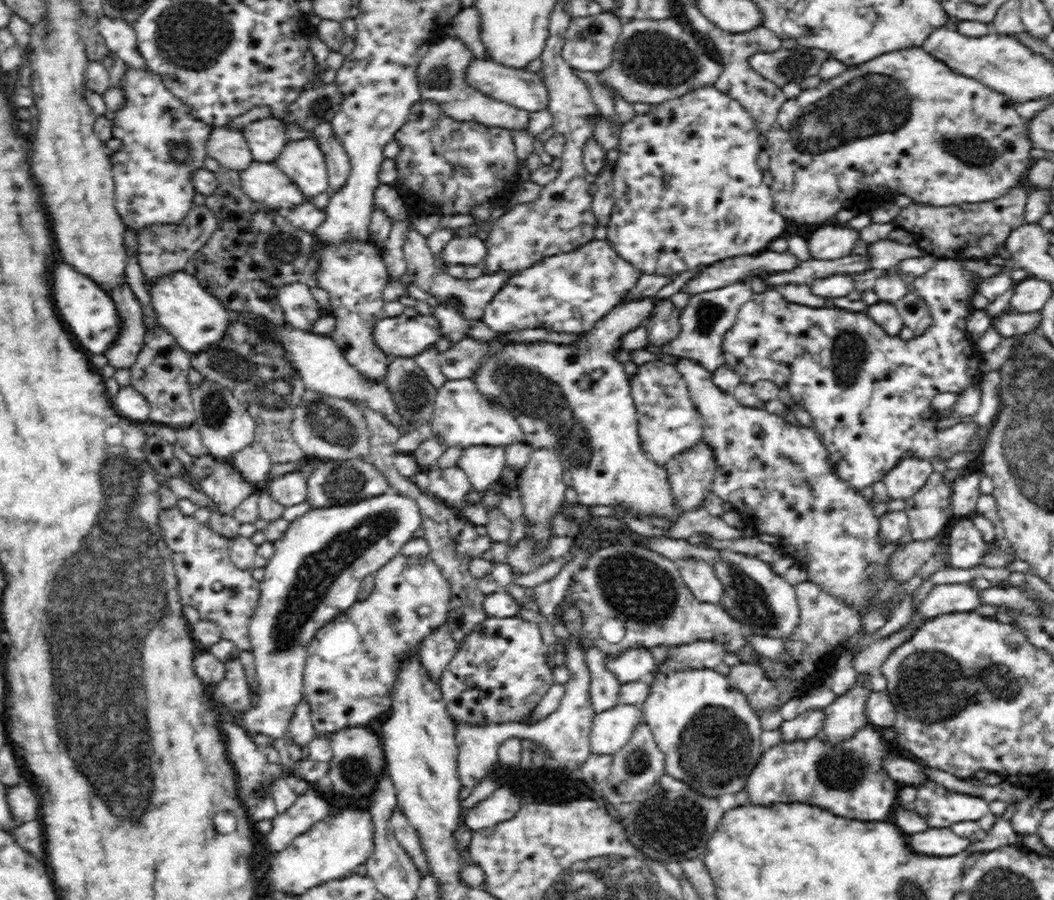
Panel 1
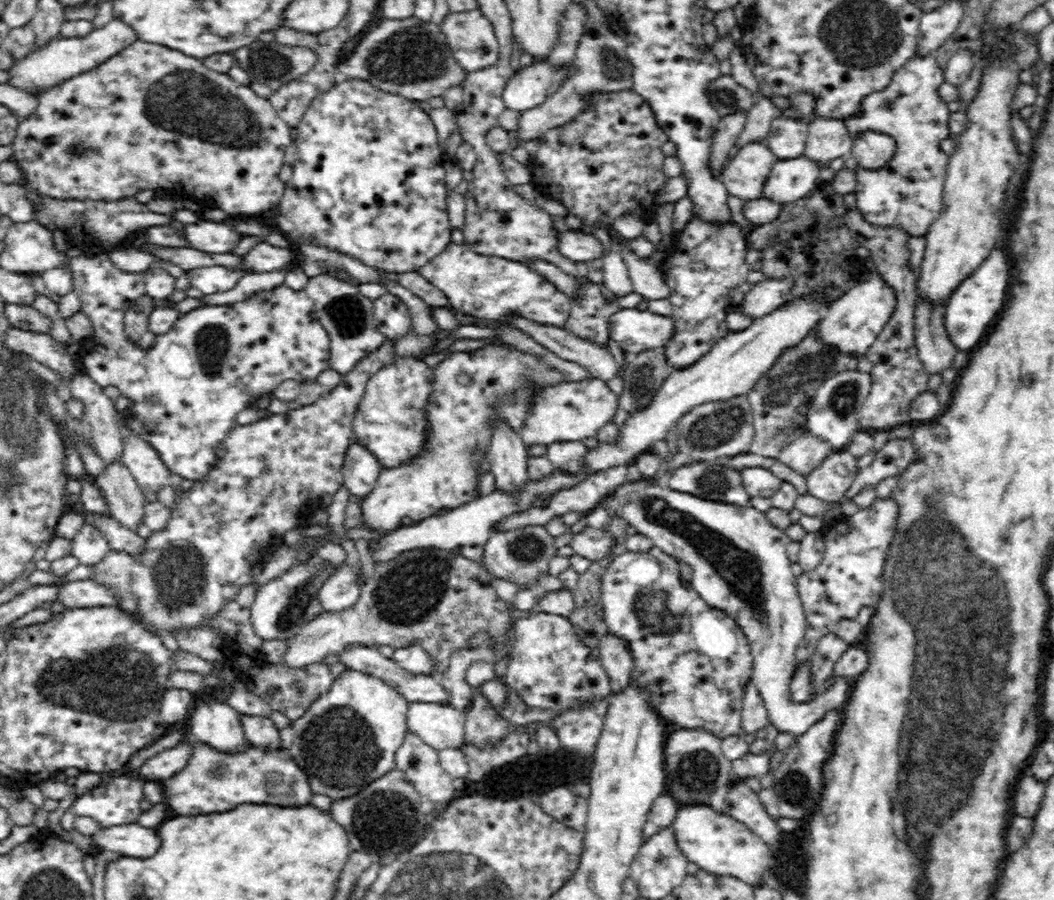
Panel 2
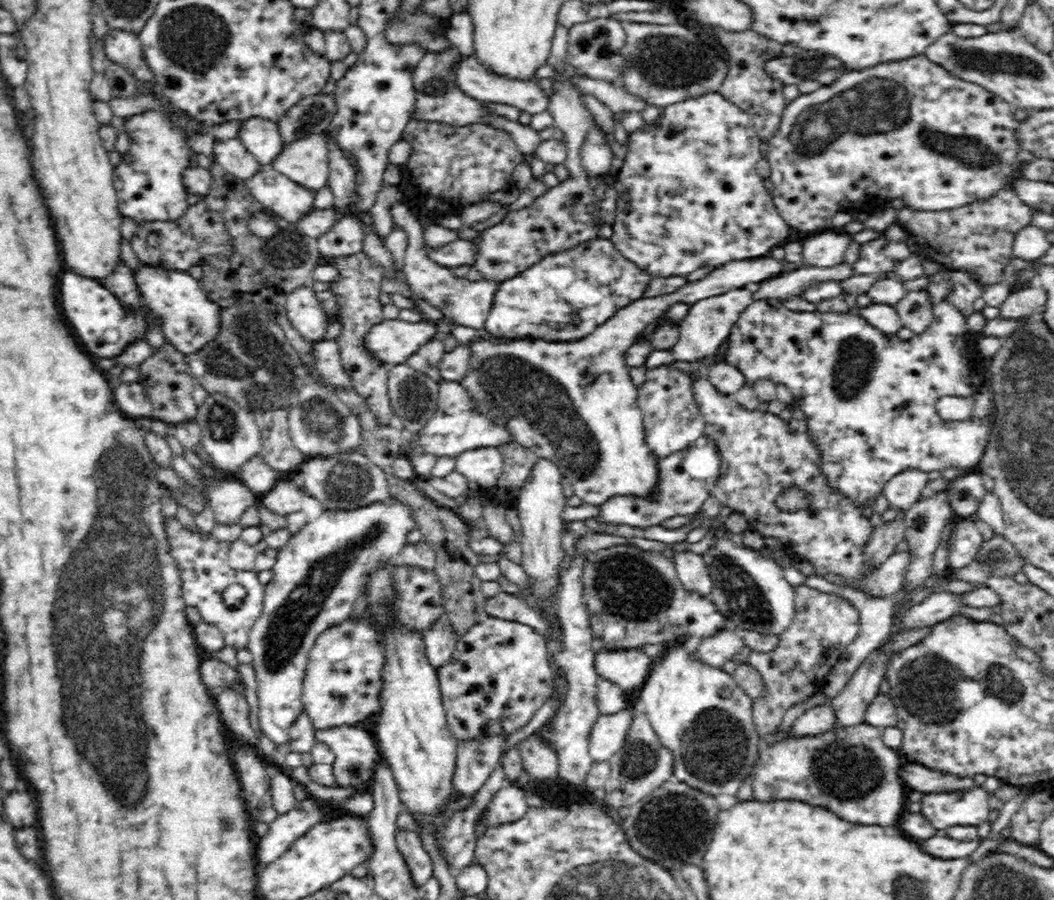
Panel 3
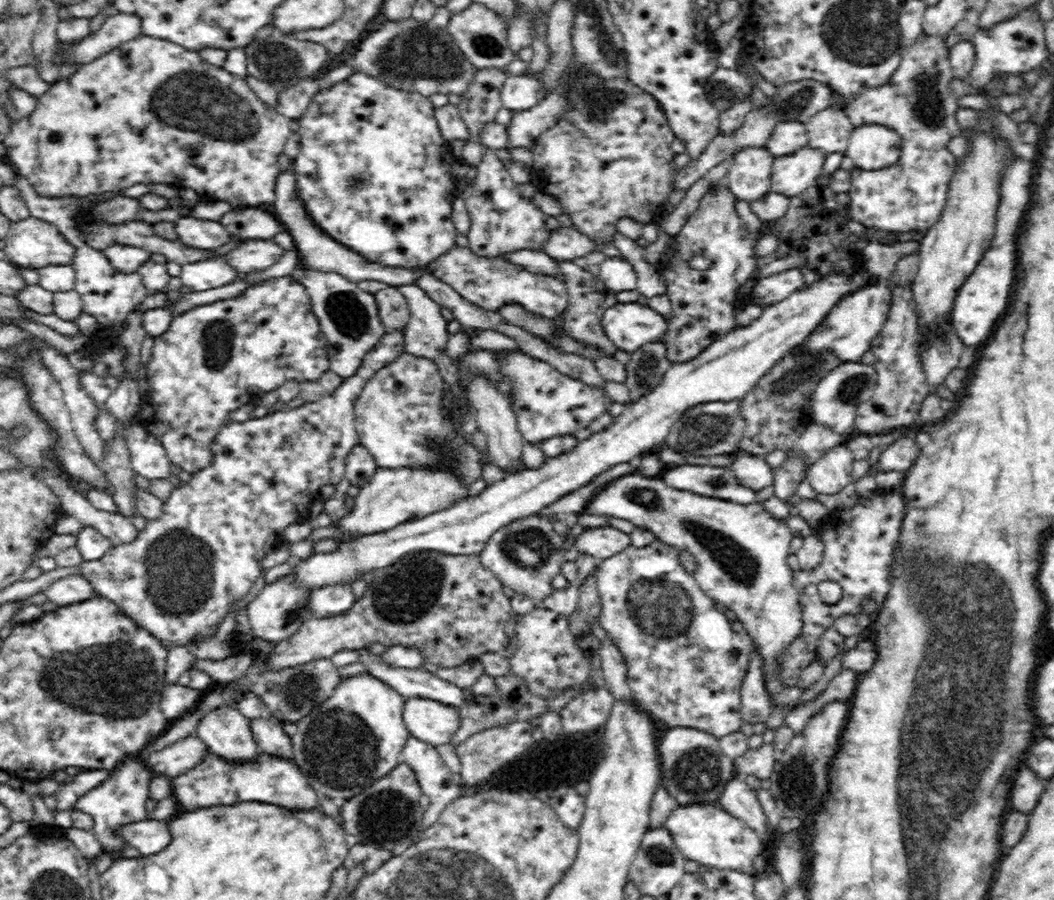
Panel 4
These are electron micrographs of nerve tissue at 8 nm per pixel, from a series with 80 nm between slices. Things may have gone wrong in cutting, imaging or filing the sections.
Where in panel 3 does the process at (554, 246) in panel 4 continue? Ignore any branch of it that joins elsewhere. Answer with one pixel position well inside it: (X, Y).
(460, 252)

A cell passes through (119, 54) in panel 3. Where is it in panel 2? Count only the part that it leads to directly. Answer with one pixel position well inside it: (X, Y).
(935, 28)

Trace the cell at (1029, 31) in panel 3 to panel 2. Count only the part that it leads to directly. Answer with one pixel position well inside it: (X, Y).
(22, 5)

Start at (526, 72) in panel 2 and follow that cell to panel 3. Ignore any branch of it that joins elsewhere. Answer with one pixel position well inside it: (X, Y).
(472, 78)

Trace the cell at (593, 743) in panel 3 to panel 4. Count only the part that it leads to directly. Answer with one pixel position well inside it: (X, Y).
(429, 721)

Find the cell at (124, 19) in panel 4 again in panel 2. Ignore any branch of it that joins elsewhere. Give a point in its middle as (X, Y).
(61, 59)

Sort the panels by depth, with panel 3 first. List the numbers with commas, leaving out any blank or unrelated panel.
3, 1, 2, 4

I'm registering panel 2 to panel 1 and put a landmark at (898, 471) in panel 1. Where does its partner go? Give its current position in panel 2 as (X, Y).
(155, 471)

